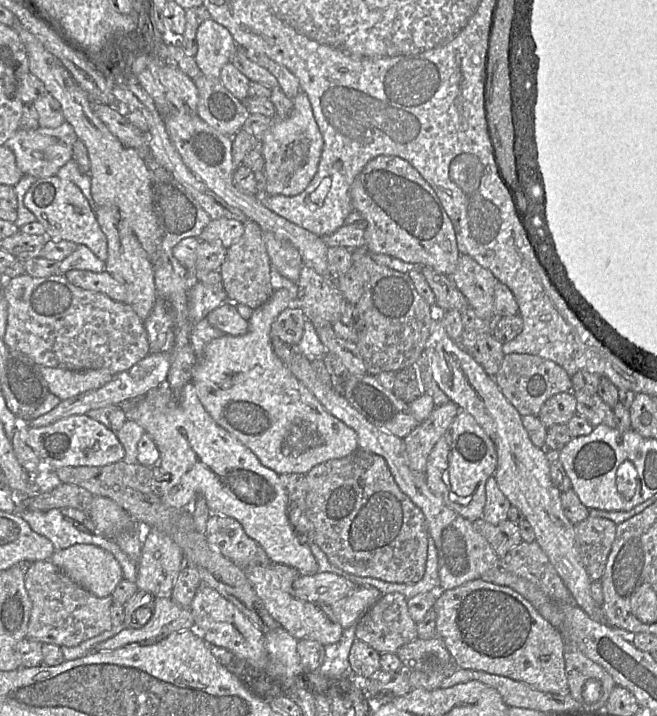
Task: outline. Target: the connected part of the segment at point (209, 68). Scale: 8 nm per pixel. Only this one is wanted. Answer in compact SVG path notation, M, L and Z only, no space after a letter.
M212 18L203 21L196 34L197 53L195 61L203 75L219 78L222 68L230 62L233 53L238 48L231 33Z

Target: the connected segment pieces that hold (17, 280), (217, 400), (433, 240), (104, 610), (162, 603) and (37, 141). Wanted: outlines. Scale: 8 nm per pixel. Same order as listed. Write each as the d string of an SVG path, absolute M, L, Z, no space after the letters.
M24 273L5 280L2 295L8 304L3 341L9 350L17 350L29 356L38 365L72 371L107 369L116 375L129 370L150 354L144 321L127 303L74 286L64 275L36 278Z
M288 289L274 290L265 303L253 310L245 334L238 336L224 334L200 347L200 357L191 377L200 402L212 419L249 448L263 466L279 475L287 473L306 475L318 464L344 458L359 449L356 432L330 414L273 350L272 323L294 302Z
M379 155L370 160L350 188L351 204L367 221L365 249L386 254L416 266L429 266L450 276L460 253L451 220L432 187L406 160Z
M50 560L37 561L25 568L25 588L31 601L26 637L42 644L74 647L114 626L110 616L112 597L97 597L73 582Z
M156 597L153 615L147 624L138 629L125 627L90 652L115 650L130 644L148 645L173 632L189 629L195 629L190 608L179 606L171 597Z
M65 121L57 128L39 127L35 130L20 128L4 145L13 151L16 164L23 174L39 179L56 175L57 171L72 159L73 145L77 139L74 128Z

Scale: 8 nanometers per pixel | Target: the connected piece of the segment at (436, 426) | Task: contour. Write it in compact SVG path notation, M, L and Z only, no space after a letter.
M449 401L436 406L430 415L403 438L409 467L426 474L428 457L441 436L448 429L460 408Z

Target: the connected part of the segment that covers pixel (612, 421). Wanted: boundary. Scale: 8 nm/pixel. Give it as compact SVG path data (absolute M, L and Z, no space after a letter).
M571 391L577 401L577 413L584 417L592 427L606 425L611 428L617 427L617 419L598 393L586 394L583 391Z

